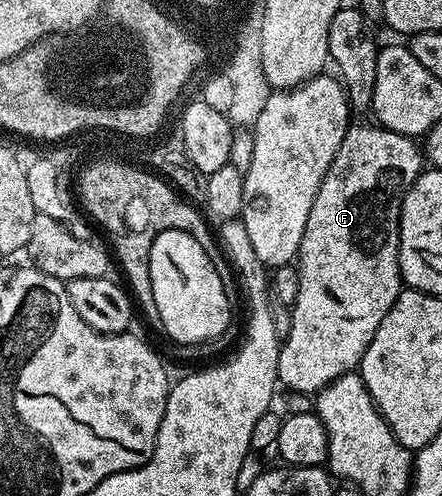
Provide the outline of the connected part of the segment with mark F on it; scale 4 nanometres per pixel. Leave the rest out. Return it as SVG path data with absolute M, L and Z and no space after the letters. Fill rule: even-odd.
M380 124L373 126L350 125L345 133L343 144L339 144L339 152L335 152L335 160L331 160L331 168L327 168L327 176L323 176L323 184L319 184L319 192L315 196L315 204L311 204L311 216L307 216L307 228L303 232L303 240L299 257L296 259L297 275L299 276L299 296L297 303L292 306L291 332L281 343L279 360L277 361L277 380L282 387L294 390L297 394L316 395L324 386L331 384L339 376L356 371L361 365L361 357L367 352L367 344L375 336L379 324L383 324L383 316L395 304L401 295L403 279L399 264L399 232L401 231L401 202L409 191L409 186L423 173L423 150L414 139L403 136L399 132L386 130Z

